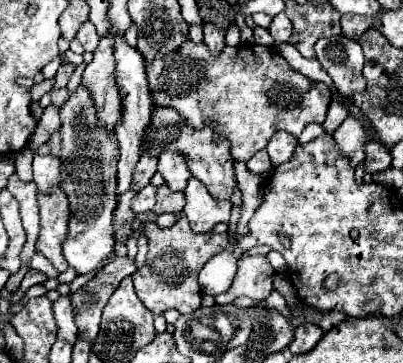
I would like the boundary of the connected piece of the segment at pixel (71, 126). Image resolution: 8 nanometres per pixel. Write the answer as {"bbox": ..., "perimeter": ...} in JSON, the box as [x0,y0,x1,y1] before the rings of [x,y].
{"bbox":[61,86,117,274],"perimeter":[[[79,86],[61,110],[61,188],[71,202],[69,234],[63,244],[63,256],[77,274],[97,270],[113,252],[113,210],[117,206],[117,140],[113,134],[99,130],[89,92]]]}

